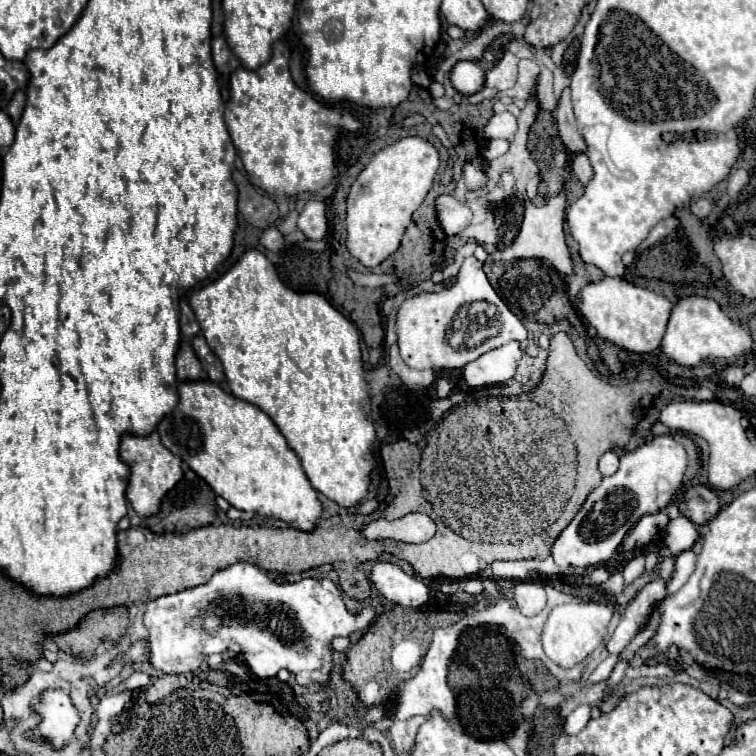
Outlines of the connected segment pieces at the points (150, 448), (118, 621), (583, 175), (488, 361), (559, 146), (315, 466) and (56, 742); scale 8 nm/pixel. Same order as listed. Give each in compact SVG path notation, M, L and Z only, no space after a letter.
M151 432L149 436L135 436L135 434L123 434L119 444L119 458L129 466L129 478L127 478L127 500L135 508L135 512L145 518L151 516L151 512L159 512L159 500L165 496L167 490L171 490L183 476L181 472L181 458L171 454L159 440L157 432Z
M125 606L95 608L87 612L75 628L59 634L47 634L47 638L53 640L67 654L73 652L75 656L85 656L93 652L101 640L119 640L127 626L129 618Z
M579 152L579 154L573 156L573 160L571 160L571 170L573 170L573 174L579 178L581 184L587 184L587 182L591 180L591 176L593 176L589 158L587 158L583 152Z
M511 342L505 348L491 350L463 368L463 378L469 388L503 384L515 376L517 362L521 360L519 342Z
M539 110L535 124L529 130L527 148L541 170L541 196L555 196L567 180L567 150L557 132L557 122L551 112Z
M249 248L237 262L235 266L231 266L221 278L213 280L211 284L203 286L201 290L195 290L189 298L189 304L199 320L199 326L201 326L201 332L207 340L207 344L211 346L211 350L221 358L221 364L223 364L223 370L225 370L225 376L227 376L227 382L229 382L229 388L231 392L239 398L239 400L245 400L257 408L261 408L273 422L275 426L279 428L279 432L285 436L287 440L287 446L299 456L301 460L301 466L311 482L311 486L315 490L319 490L321 494L325 494L327 498L331 498L333 502L337 502L339 506L355 506L357 502L361 502L367 494L367 486L369 486L369 474L375 466L375 456L373 456L373 444L375 444L375 428L373 428L373 422L367 418L369 414L369 392L367 392L367 384L363 380L363 362L361 362L361 348L359 348L359 330L339 312L335 310L329 300L319 294L319 292L301 292L301 290L295 290L291 286L285 284L285 280L279 276L279 268L267 260L267 256L263 252L259 252L257 248Z
M49 690L33 700L33 708L41 712L41 722L33 734L49 738L55 748L73 740L73 730L79 724L79 712L63 690Z

